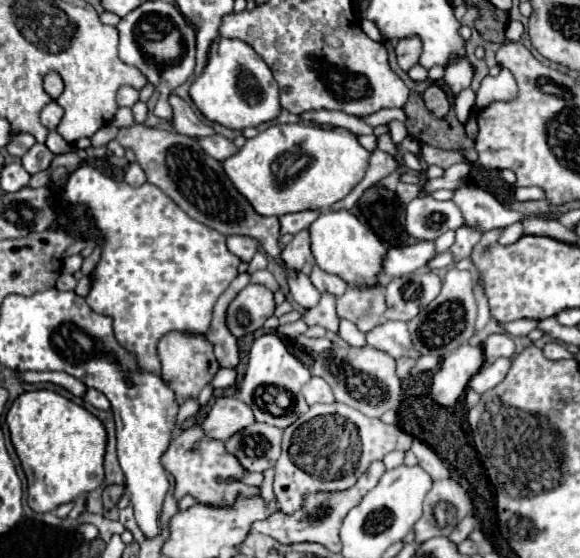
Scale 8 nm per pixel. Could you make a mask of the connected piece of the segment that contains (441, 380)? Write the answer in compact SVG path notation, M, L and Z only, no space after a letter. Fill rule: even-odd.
M463 344L451 356L447 356L433 376L431 398L441 406L451 406L465 392L469 380L481 370L485 358L479 346Z

